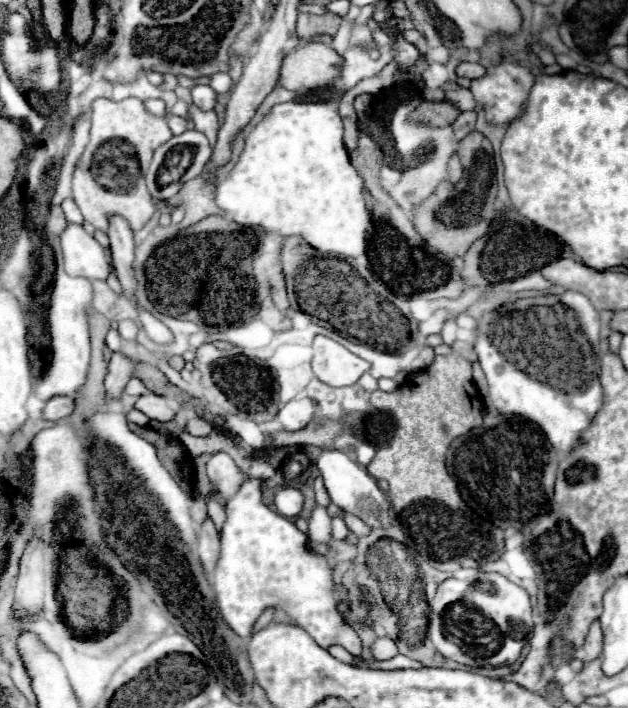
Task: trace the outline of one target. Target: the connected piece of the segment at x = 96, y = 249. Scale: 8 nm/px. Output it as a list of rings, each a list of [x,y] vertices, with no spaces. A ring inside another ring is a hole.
[[[68,224],[60,236],[64,266],[70,276],[82,276],[88,280],[106,280],[110,264],[104,248],[78,224]]]

